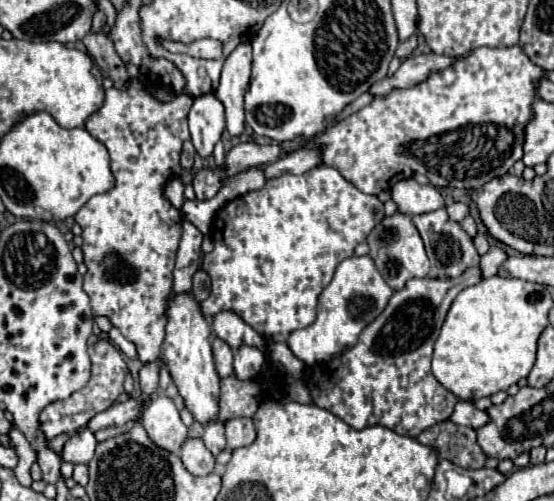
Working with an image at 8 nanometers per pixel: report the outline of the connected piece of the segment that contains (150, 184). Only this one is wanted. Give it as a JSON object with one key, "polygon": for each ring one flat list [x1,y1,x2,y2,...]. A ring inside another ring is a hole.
{"polygon":[[131,79,129,89,125,91,107,89,103,107,85,123,85,129,97,141,101,141,111,155,111,173,115,177,115,185,105,193,93,195,75,215,75,221,83,229,81,247,87,265,83,289,91,297,93,315,107,317,113,327,133,341,143,363,155,361,161,355,161,345,165,339,167,305,173,293,173,265,181,237,181,211,165,199,165,183,169,181,171,173,181,173,179,155,183,141,189,139,187,113,191,105,193,99,189,95,177,95,173,101,163,103,155,99,139,79]]}

